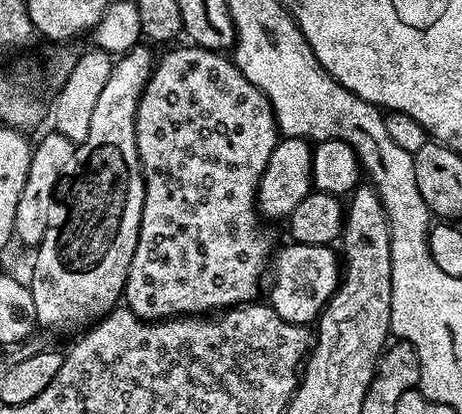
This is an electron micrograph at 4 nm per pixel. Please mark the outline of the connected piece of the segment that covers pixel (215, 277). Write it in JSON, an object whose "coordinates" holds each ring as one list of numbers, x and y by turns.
{"coordinates":[[184,43,181,49,172,49,164,58,155,62,150,79,140,92,140,102,136,108,136,142,138,143,138,159,140,174,144,177,144,202,142,203,142,219,138,231,138,247,134,247,134,259,130,259,130,271,124,284,123,304,134,315,138,315,145,323,149,321,166,321,174,317,189,315,212,315,217,311,234,309,237,305,246,305,261,296,260,280,265,280,274,257,272,237,263,229,261,218,256,207,256,188,262,179,262,171,266,171,266,163,270,163,270,151,274,151,278,140,276,116,272,104,266,99,242,71,238,71,235,60,228,61,223,52,215,49,202,49,198,45]]}

